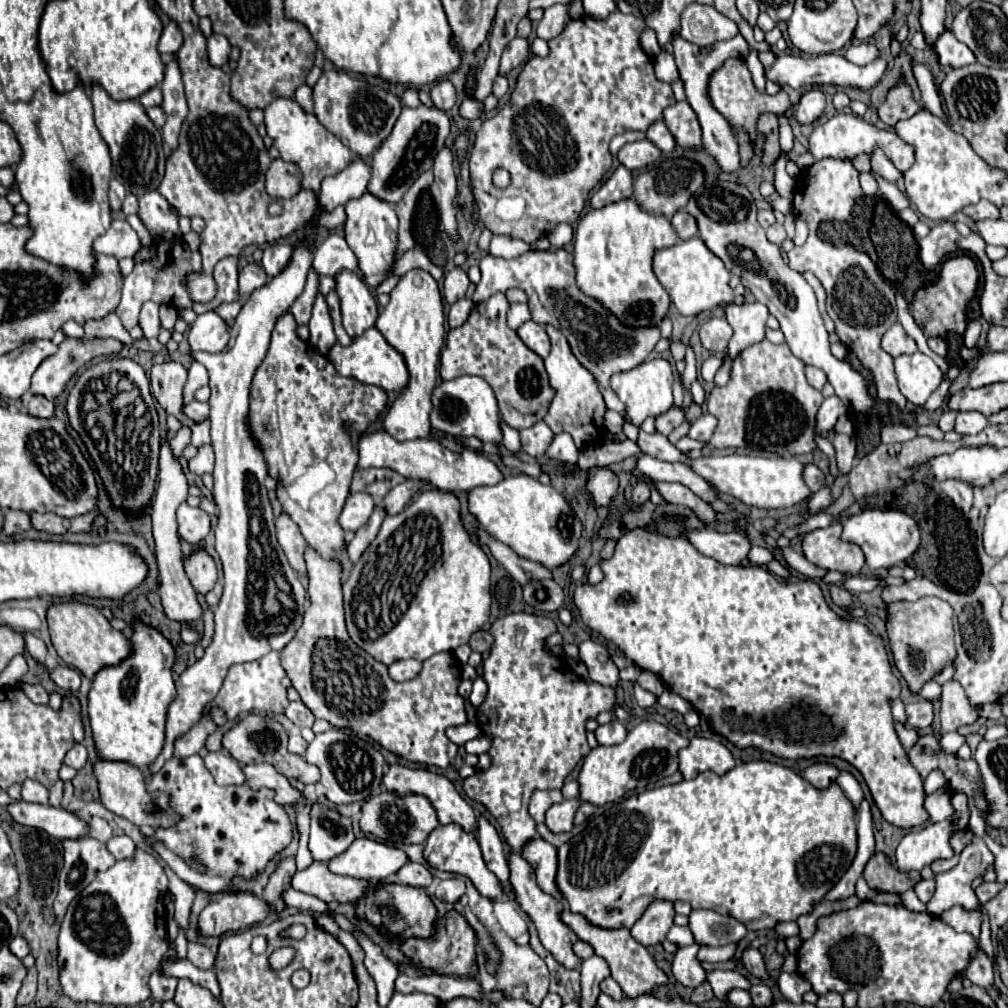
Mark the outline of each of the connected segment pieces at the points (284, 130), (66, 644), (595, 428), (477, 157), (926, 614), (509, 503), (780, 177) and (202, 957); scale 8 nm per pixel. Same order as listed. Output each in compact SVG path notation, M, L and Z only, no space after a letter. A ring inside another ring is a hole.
M277 97L263 109L263 115L265 115L267 135L279 149L281 159L297 163L301 167L303 189L317 193L321 179L325 179L327 175L335 175L337 171L343 171L351 163L349 147L345 147L333 133L325 131L325 127L321 127L321 123L317 121L317 117L313 113L305 113L295 99Z
M79 601L55 603L47 611L47 623L53 647L59 653L59 657L67 665L79 669L89 681L93 681L97 671L101 671L103 667L119 665L131 655L131 641L121 631L113 629L109 621L101 615L101 611L93 605L85 605Z
M545 325L545 329L547 329L547 335L551 337L551 345L553 345L549 357L545 359L545 367L547 367L547 373L549 373L551 387L557 393L555 393L555 399L553 399L553 403L551 403L543 421L549 425L549 429L553 433L561 433L561 431L571 433L577 447L583 449L585 445L591 445L591 443L601 441L605 437L605 431L603 431L605 401L603 401L603 395L599 391L597 379L593 377L591 371L587 371L577 361L577 357L573 355L565 335L553 325Z
M615 11L613 15L609 15L609 19L575 19L569 21L567 27L563 29L563 33L555 39L549 41L551 53L547 57L531 57L525 63L525 69L521 71L519 79L517 79L517 87L511 93L511 101L491 119L487 119L475 139L471 157L469 157L469 167L471 167L471 185L473 185L473 195L475 195L475 203L479 207L479 217L483 221L483 225L491 231L491 233L499 233L499 235L509 235L515 239L523 239L525 243L533 245L537 239L545 237L551 233L551 229L559 223L573 223L579 219L585 201L589 197L589 191L603 179L603 175L611 169L611 153L609 153L609 141L615 135L621 135L625 131L647 131L647 127L659 119L663 119L663 109L675 103L673 91L669 83L661 83L655 73L653 73L653 59L641 49L639 45L639 35L645 29L645 23L633 15L623 15L621 11ZM497 167L503 167L511 173L511 185L505 189L497 189L491 183L491 175Z
M923 597L913 603L897 601L887 605L887 633L895 667L905 677L913 695L919 695L925 683L957 657L953 643L953 609L937 597Z
M507 475L497 485L471 489L469 511L497 541L509 545L517 555L549 569L567 563L579 549L583 527L565 497L555 487L543 485L529 475Z
M777 159L775 163L775 189L781 197L785 199L793 199L793 193L795 193L795 179L791 179L785 171L785 159Z
M189 941L189 945L187 945L187 959L193 965L201 967L201 969L211 969L213 963L215 963L215 953L209 947L205 947L203 943Z

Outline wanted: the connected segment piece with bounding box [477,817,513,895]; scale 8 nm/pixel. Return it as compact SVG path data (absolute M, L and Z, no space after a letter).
M479 817L477 841L481 845L487 869L497 875L503 891L507 895L513 895L513 889L511 889L511 883L509 883L509 863L507 863L507 857L503 853L503 843L501 843L499 833L495 831L495 827L483 817Z

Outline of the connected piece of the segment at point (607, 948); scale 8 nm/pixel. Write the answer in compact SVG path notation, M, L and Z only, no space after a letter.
M569 909L563 911L561 919L565 919L565 923L575 931L575 935L589 943L593 949L595 949L595 955L599 955L601 959L607 961L609 965L609 971L611 971L611 977L621 985L623 993L627 997L637 997L645 991L653 991L657 985L663 985L667 983L667 975L655 965L651 953L641 947L641 943L637 943L629 929L621 929L621 931L601 931L601 927L589 927L589 923L585 923L585 919L581 919L581 915L573 915Z

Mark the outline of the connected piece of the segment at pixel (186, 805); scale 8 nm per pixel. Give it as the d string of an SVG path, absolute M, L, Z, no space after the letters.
M199 755L187 759L171 757L153 773L147 787L149 791L161 789L169 793L171 807L183 815L175 827L155 831L153 835L189 865L197 857L215 875L241 875L247 879L261 871L275 853L291 843L289 817L283 807L273 801L273 791L249 791L247 783L239 787L221 787L215 783Z

